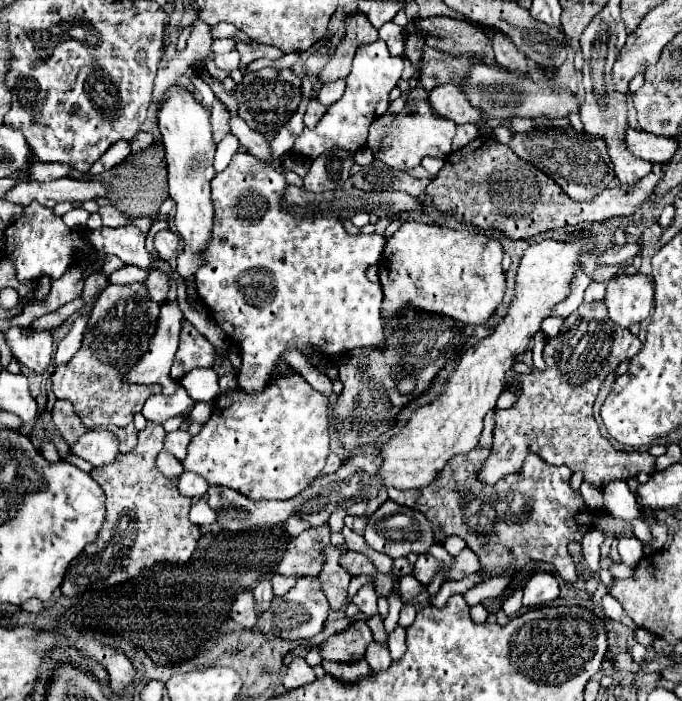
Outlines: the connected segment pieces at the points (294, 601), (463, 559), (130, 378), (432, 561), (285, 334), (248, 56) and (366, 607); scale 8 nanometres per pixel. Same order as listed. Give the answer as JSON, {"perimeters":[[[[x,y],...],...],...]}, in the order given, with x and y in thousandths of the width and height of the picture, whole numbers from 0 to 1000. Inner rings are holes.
{"perimeters":[[[[444,823],[421,849],[400,852],[397,866],[380,880],[377,897],[391,906],[412,909],[412,912],[456,912],[474,897],[479,872],[482,872],[482,860],[474,843],[468,840],[465,829],[459,823]]],[[[679,783],[670,792],[670,800],[667,800],[667,806],[664,806],[664,812],[661,812],[661,817],[658,817],[655,826],[673,829],[673,826],[679,826],[688,817],[699,817],[702,812],[705,812],[705,803],[702,803],[699,792],[691,783]]],[[[242,432],[236,438],[230,469],[218,486],[216,504],[180,535],[180,546],[230,546],[239,552],[242,563],[251,563],[260,555],[260,544],[251,544],[248,529],[262,492],[268,447],[260,432]]],[[[620,789],[620,792],[614,792],[614,797],[611,797],[611,803],[609,803],[609,823],[620,832],[620,835],[629,835],[632,832],[632,826],[635,826],[635,820],[638,820],[638,815],[647,809],[647,803],[635,795],[635,792],[629,792],[629,789]]],[[[345,218],[336,238],[324,247],[318,247],[309,258],[309,287],[312,287],[312,298],[315,298],[315,310],[312,310],[312,330],[309,330],[309,344],[306,350],[295,358],[295,369],[301,372],[289,389],[286,389],[286,404],[289,404],[289,418],[292,427],[304,435],[304,441],[309,444],[312,458],[339,481],[350,489],[353,495],[353,512],[356,521],[348,532],[348,544],[350,552],[359,558],[383,558],[383,552],[389,552],[389,546],[400,538],[400,524],[406,521],[409,512],[415,512],[415,501],[424,495],[433,498],[444,498],[444,495],[465,495],[465,501],[471,501],[474,506],[506,506],[523,495],[562,495],[565,492],[565,478],[562,478],[562,464],[559,464],[559,432],[562,432],[562,412],[559,404],[544,404],[535,395],[538,381],[550,378],[559,367],[559,358],[565,352],[565,341],[562,335],[544,332],[544,335],[512,335],[503,327],[503,318],[497,312],[488,310],[427,310],[412,298],[412,272],[421,267],[415,250],[391,235],[386,235],[377,224],[371,224],[368,218]]],[[[348,58],[345,70],[353,78],[353,101],[359,96],[368,93],[368,87],[380,84],[380,81],[391,81],[391,84],[409,84],[415,76],[397,64],[383,64],[383,61],[371,61],[371,58]]],[[[544,832],[532,835],[521,852],[518,852],[518,860],[523,863],[523,869],[532,874],[532,877],[553,877],[553,849],[550,849],[550,840]]]]}

